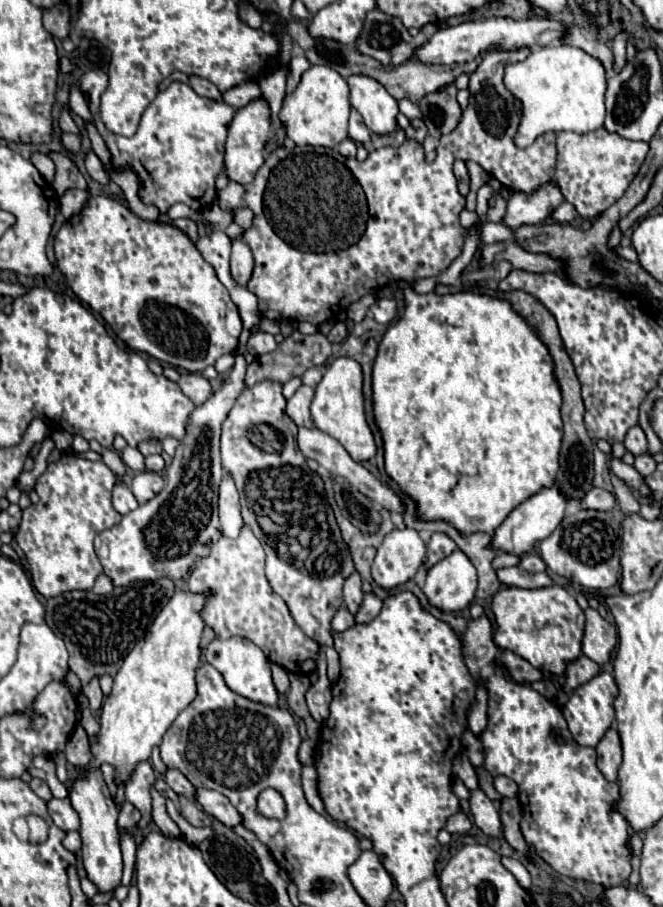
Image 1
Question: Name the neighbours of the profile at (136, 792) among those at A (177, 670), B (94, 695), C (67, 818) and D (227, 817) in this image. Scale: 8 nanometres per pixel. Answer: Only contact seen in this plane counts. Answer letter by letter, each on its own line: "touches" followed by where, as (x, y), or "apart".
A: touches (134, 768)
B: apart
C: apart
D: apart

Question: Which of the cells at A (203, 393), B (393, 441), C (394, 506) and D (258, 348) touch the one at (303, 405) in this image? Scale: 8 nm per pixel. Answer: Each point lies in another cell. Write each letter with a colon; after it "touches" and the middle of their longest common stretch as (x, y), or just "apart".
A: apart
B: apart
C: touches (306, 427)
D: apart

